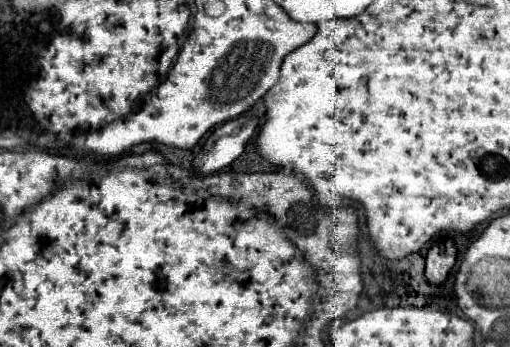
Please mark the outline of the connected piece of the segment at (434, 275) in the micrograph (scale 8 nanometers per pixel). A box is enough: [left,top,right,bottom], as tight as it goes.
[426,241,456,285]

